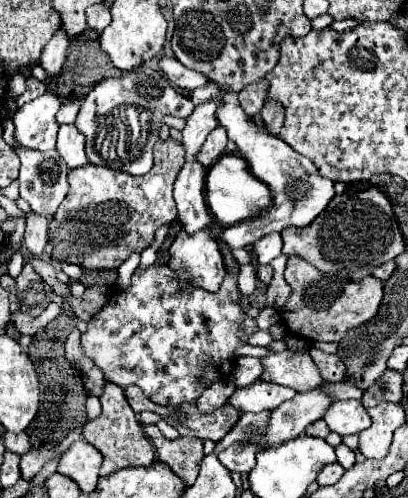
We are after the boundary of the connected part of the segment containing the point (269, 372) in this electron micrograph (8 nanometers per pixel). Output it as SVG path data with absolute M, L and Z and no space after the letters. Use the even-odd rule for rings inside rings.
M280 351L262 359L260 381L286 385L294 391L310 391L322 383L318 367L308 353Z

